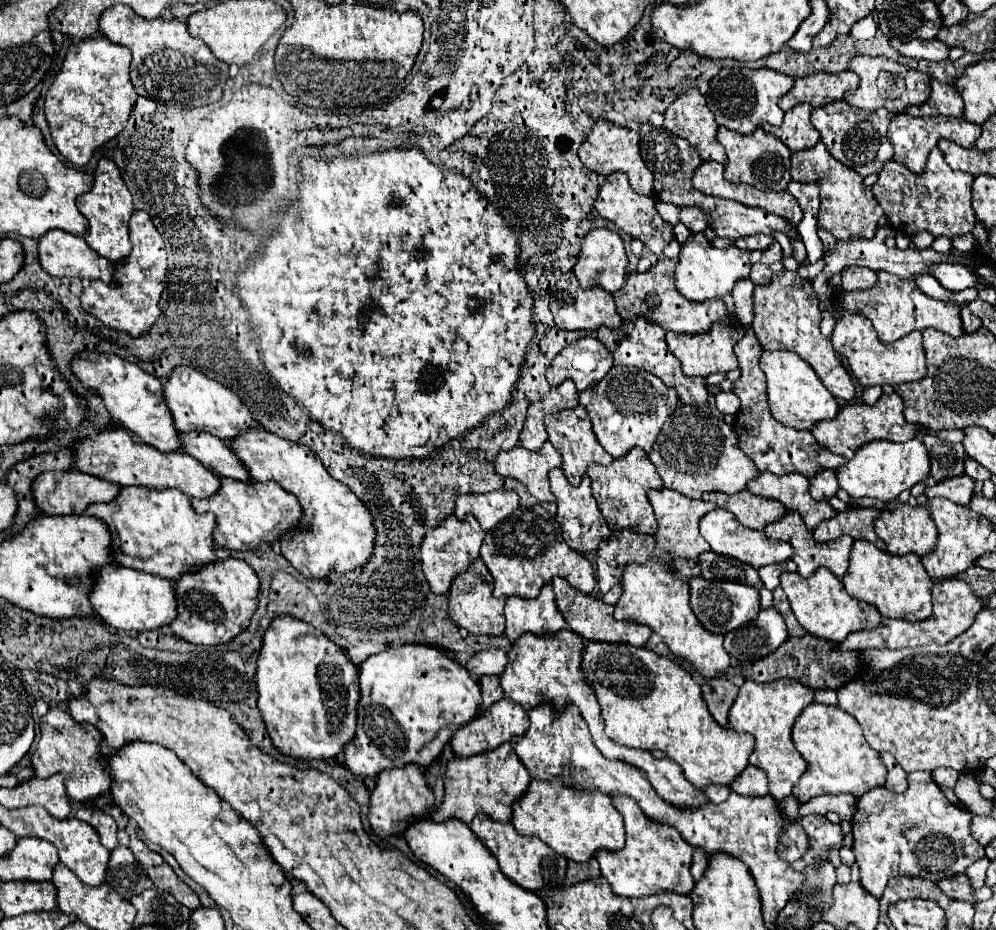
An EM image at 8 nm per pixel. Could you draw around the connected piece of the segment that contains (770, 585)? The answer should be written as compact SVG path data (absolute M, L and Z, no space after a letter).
M785 562L785 564L769 564L769 566L765 566L765 568L759 570L759 578L761 578L761 582L763 582L763 586L767 590L775 590L779 586L781 572L787 572L791 568L793 568L791 562Z

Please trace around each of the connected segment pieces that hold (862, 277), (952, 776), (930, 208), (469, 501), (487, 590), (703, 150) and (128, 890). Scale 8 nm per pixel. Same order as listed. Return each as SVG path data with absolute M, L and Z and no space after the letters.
M853 266L853 268L845 268L841 272L841 286L843 290L861 290L867 286L875 284L875 272L863 266Z
M937 768L932 771L933 780L938 785L954 788L960 773L953 769Z
M933 148L933 152L927 158L925 172L921 176L909 172L905 166L897 162L885 164L885 168L879 172L877 184L871 188L875 200L885 210L885 216L889 218L889 224L907 236L913 236L917 232L929 232L935 238L937 236L965 236L969 234L977 218L971 208L971 186L973 176L967 172L955 172L945 162L945 156L941 156L939 148Z
M495 490L487 494L465 494L457 496L455 516L457 520L465 520L467 514L473 514L477 522L491 530L495 524L505 520L519 506L519 496L513 490Z
M481 558L475 560L465 574L453 580L453 586L449 590L449 618L459 628L469 630L471 634L487 634L487 636L501 636L505 632L505 616L503 616L505 600L491 596L493 588L491 582L493 578L489 576L489 570L485 568Z
M689 88L669 104L665 112L665 128L675 136L685 138L703 160L727 164L727 154L715 138L719 126L707 108L705 96L701 96L697 88Z
M117 846L111 852L105 882L125 900L129 900L135 894L141 894L143 890L153 888L153 882L147 878L145 868L137 864L133 852L129 852L127 846Z

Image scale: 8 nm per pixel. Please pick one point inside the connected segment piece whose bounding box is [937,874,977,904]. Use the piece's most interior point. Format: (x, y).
(958, 887)

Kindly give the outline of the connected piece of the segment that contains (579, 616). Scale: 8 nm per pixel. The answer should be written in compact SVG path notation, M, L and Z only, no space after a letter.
M557 578L557 580L551 582L551 586L553 586L553 592L555 592L557 608L563 614L569 630L579 634L583 640L587 640L587 642L609 642L609 644L633 644L635 648L643 648L645 642L649 640L649 636L651 636L649 628L645 628L641 624L625 624L625 622L613 620L613 606L607 606L603 600L599 600L595 596L577 592L577 588L573 588L567 580Z

